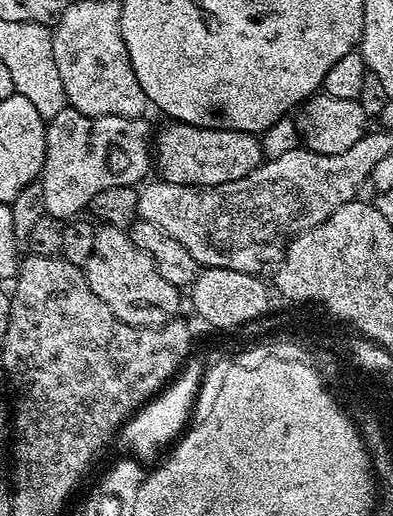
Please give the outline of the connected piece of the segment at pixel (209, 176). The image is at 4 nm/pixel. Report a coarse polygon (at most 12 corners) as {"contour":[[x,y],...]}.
{"contour":[[174,120],[153,138],[169,184],[216,186],[264,162],[243,130]]}

